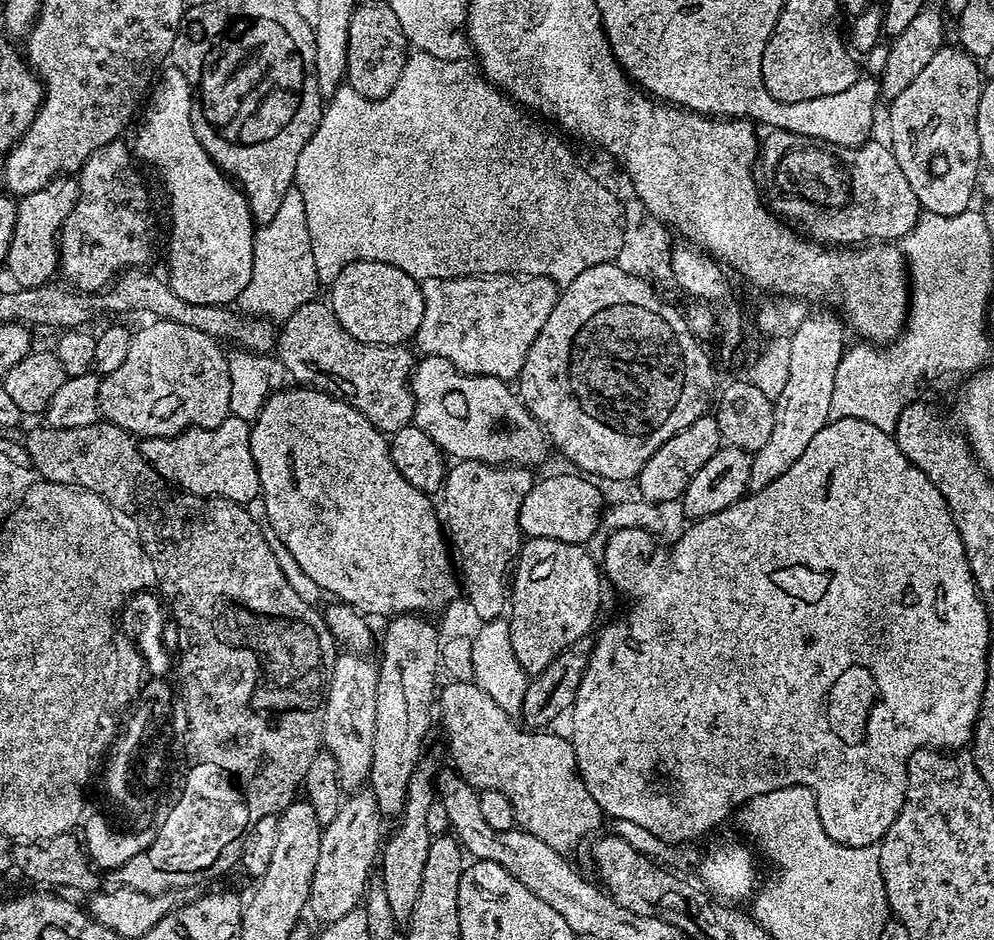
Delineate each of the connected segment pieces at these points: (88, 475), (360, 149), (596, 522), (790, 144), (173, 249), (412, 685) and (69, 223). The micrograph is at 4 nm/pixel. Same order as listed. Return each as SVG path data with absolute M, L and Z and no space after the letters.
M97 422L90 426L78 426L74 430L47 426L32 428L24 440L24 448L28 451L27 463L31 465L39 479L49 480L55 484L68 484L72 488L85 488L87 492L101 496L117 513L125 512L132 519L131 527L135 535L144 541L148 552L151 552L155 560L156 572L162 577L158 583L158 590L161 590L168 600L167 611L177 624L179 644L176 650L178 655L180 654L180 662L178 664L177 661L176 672L178 668L186 706L185 723L191 732L196 732L196 736L208 736L208 740L212 740L212 760L216 760L216 764L232 768L232 772L236 772L236 776L240 776L240 780L248 784L248 808L252 808L253 814L258 818L279 817L284 808L297 799L298 789L306 778L306 770L310 770L310 762L314 762L317 752L322 748L324 701L328 698L328 677L336 664L338 645L326 626L321 609L319 607L316 609L310 601L303 600L299 590L288 581L288 576L280 569L280 560L272 549L273 541L266 535L262 524L260 529L259 522L248 513L249 509L245 505L236 504L232 500L223 500L221 496L195 496L169 484L153 470L150 462L146 462L132 433L122 430L117 424Z
M417 51L415 55L404 63L404 69L394 86L394 90L388 96L383 96L381 100L366 98L362 94L358 94L358 90L347 86L342 86L333 96L327 97L320 114L320 125L314 130L310 142L306 142L302 154L298 154L298 166L296 167L296 179L294 181L294 187L302 194L302 206L306 206L306 226L310 230L310 250L314 250L314 270L318 274L321 285L330 286L336 281L338 274L342 274L342 270L346 266L350 266L350 262L358 262L359 260L377 260L378 262L386 262L390 266L398 266L398 270L410 274L410 278L414 278L417 282L426 280L457 280L459 276L493 276L499 272L507 272L509 274L519 274L524 278L529 276L547 276L549 280L552 280L558 286L574 282L574 278L578 278L578 274L582 274L582 270L590 270L590 266L598 266L599 264L615 261L616 256L619 254L619 248L622 246L624 228L621 204L617 196L594 178L588 177L584 172L581 161L579 159L576 161L575 154L558 137L548 136L547 130L539 124L541 121L535 115L526 114L525 109L517 104L515 100L504 95L490 81L485 80L475 63L468 63L467 59L443 61L441 58L436 58L433 54Z
M568 472L533 483L520 511L520 530L525 537L554 538L558 542L587 545L591 536L600 531L601 513L606 507L606 500L600 493L601 485L587 475Z
M781 128L767 134L758 152L763 195L777 216L787 217L817 243L860 246L865 242L900 242L920 221L918 197L887 143L879 144L872 138L857 148L847 148Z
M174 66L165 67L163 72L151 85L150 95L143 105L144 121L141 122L140 133L136 136L134 152L141 161L144 159L160 175L160 180L168 191L168 208L172 211L172 237L168 240L169 272L166 282L172 287L172 292L178 294L178 298L191 304L228 306L239 301L242 290L246 290L246 282L250 282L254 266L252 211L244 193L224 175L224 171L213 162L210 154L202 150L202 142L198 142L198 134L194 134L193 91L190 82L182 74L182 70Z
M396 614L387 621L388 629L384 632L384 641L379 641L380 660L376 673L376 709L374 710L374 758L370 766L368 784L372 796L378 804L381 817L399 817L406 802L406 790L410 778L418 770L420 751L424 748L424 739L428 736L428 727L434 724L434 705L438 700L436 670L441 667L440 654L442 637L436 633L431 619L420 614Z
M118 139L94 150L80 167L80 198L58 233L60 272L77 292L96 294L107 289L121 272L144 268L156 248L152 200L143 174L136 169L137 161L124 143Z

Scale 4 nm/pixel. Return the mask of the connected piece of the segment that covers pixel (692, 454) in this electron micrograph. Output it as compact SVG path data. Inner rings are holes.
M705 414L702 418L690 422L686 430L674 434L674 438L669 438L667 442L662 442L662 446L658 446L654 454L650 454L646 466L642 466L639 476L634 480L634 484L640 487L639 499L663 506L670 505L671 500L679 501L691 479L698 470L702 470L702 466L706 466L706 462L710 462L710 458L714 458L714 454L721 446L715 415Z

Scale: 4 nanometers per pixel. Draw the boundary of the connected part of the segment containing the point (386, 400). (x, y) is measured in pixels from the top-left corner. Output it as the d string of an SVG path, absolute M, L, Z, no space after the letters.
M317 298L298 306L294 314L279 325L276 337L275 355L280 355L280 364L293 376L297 385L317 388L331 396L337 396L350 406L354 406L370 423L385 434L391 434L409 427L416 415L416 403L412 393L413 349L403 344L371 344L358 342L354 334L342 330L342 322L334 314L331 303Z

